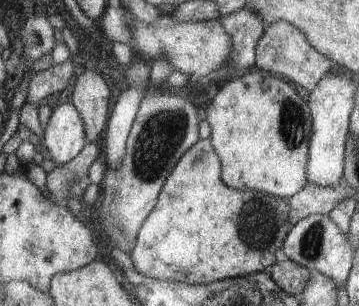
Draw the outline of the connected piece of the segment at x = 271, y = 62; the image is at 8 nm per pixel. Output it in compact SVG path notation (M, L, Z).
M284 20L273 21L264 29L254 48L254 65L262 71L275 73L275 76L289 79L311 92L327 75L331 60L318 53L307 40L303 31Z

